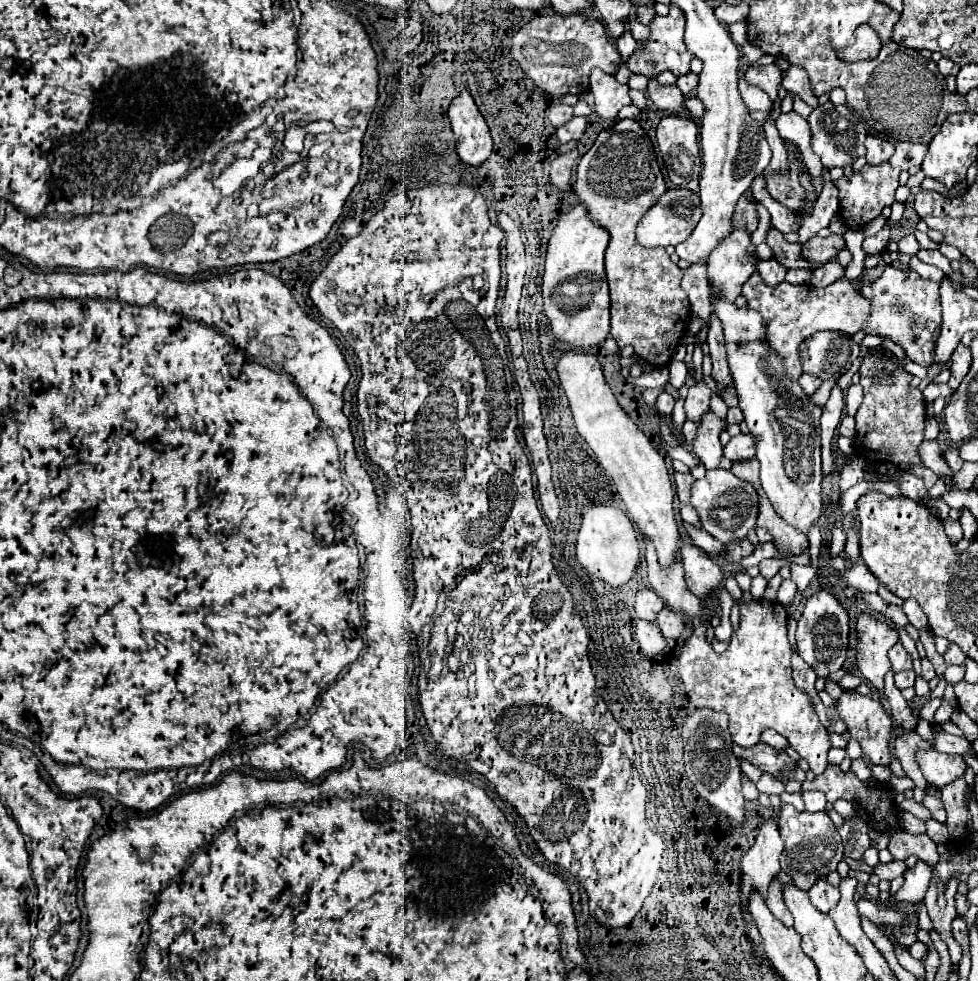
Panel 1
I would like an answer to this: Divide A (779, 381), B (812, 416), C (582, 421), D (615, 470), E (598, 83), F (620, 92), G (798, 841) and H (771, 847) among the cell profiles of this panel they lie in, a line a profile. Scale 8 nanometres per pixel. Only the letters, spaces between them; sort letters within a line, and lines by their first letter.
A B
C D
E F
G
H

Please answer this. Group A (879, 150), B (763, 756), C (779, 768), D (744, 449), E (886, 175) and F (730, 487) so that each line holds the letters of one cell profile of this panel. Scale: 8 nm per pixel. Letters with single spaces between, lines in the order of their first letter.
A
B C
D
E
F

